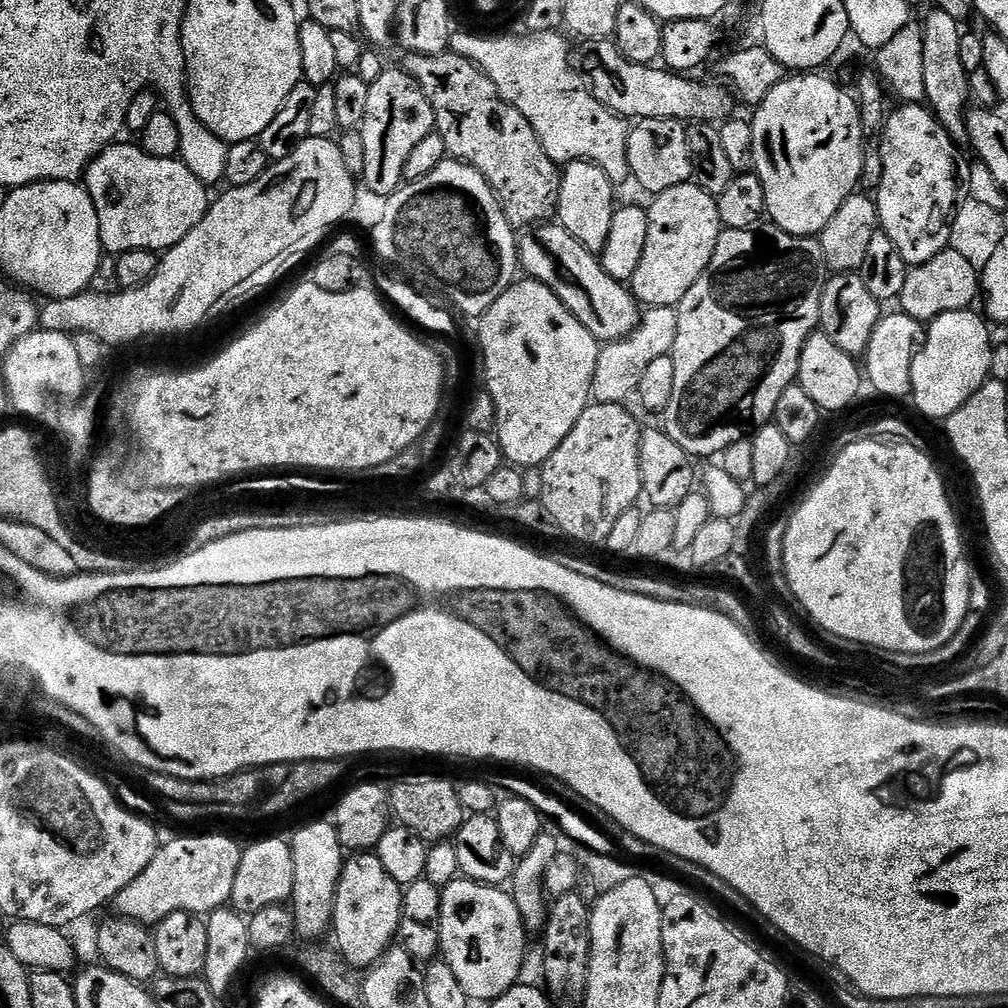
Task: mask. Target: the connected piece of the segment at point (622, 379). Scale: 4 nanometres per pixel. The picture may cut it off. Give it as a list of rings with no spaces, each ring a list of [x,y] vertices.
[[[648,308],[641,315],[640,325],[627,336],[625,340],[613,340],[605,343],[600,349],[598,358],[598,370],[594,370],[594,382],[592,383],[592,400],[597,404],[624,404],[628,399],[635,397],[638,392],[638,374],[650,362],[669,355],[674,346],[674,338],[678,338],[678,314],[676,308]]]

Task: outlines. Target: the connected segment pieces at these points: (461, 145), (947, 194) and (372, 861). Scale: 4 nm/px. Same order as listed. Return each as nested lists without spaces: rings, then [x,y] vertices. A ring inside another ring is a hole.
[[[451,50],[437,56],[408,54],[403,58],[403,71],[415,78],[434,110],[435,131],[439,132],[440,137],[446,142],[448,156],[469,164],[484,175],[486,182],[492,186],[496,197],[500,199],[506,218],[511,222],[513,229],[520,230],[525,226],[539,226],[551,221],[556,216],[556,207],[560,201],[561,165],[553,162],[550,154],[542,150],[542,142],[538,142],[538,134],[534,134],[530,122],[526,122],[526,118],[522,118],[522,114],[514,110],[514,106],[510,106],[501,98],[491,78],[479,65]]]
[[[905,103],[896,113],[893,111],[884,124],[882,138],[884,142],[879,147],[884,159],[884,173],[879,188],[874,192],[879,227],[890,238],[890,242],[898,246],[898,254],[902,254],[909,266],[930,262],[934,254],[949,247],[952,242],[952,223],[962,196],[962,166],[960,170],[960,164],[956,161],[958,146],[931,108],[923,103]]]
[[[357,852],[349,855],[344,861],[344,869],[338,882],[338,890],[334,898],[334,914],[332,915],[331,935],[336,935],[334,948],[340,953],[352,970],[367,970],[378,963],[397,943],[402,922],[402,902],[404,888],[382,866],[382,862],[372,852]]]

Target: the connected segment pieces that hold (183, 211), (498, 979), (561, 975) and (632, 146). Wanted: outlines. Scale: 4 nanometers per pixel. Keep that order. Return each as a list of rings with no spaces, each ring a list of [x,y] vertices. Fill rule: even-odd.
[[[113,142],[96,157],[88,166],[82,180],[88,189],[90,198],[94,202],[94,210],[98,210],[98,226],[100,227],[100,240],[104,243],[104,251],[108,254],[119,254],[134,250],[150,250],[163,254],[172,248],[202,218],[208,213],[210,207],[209,189],[203,182],[185,166],[183,159],[167,160],[154,158],[144,152],[143,147],[132,144]]]
[[[458,878],[447,884],[440,894],[440,956],[454,970],[469,1001],[491,1002],[506,994],[521,979],[524,951],[528,948],[529,933],[524,927],[522,914],[512,900],[511,891],[494,884],[479,884],[467,878]]]
[[[577,891],[571,892],[568,896],[555,897],[542,937],[544,937],[544,976],[548,979],[546,988],[557,1001],[569,1000],[576,1005],[583,1001],[584,991],[588,988],[590,970],[591,921],[590,906],[582,900]]]
[[[642,120],[631,125],[628,133],[630,176],[646,191],[659,194],[693,179],[688,145],[688,128],[679,120]]]

